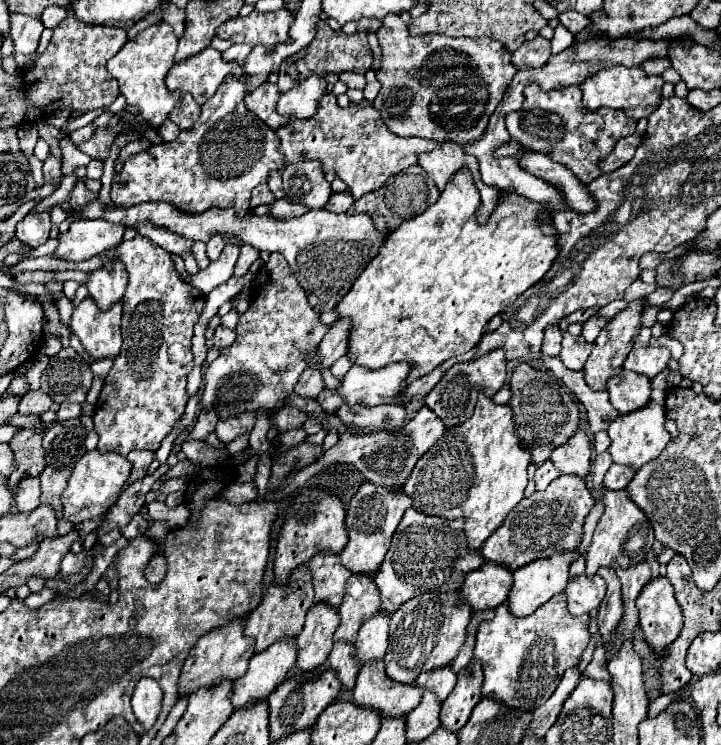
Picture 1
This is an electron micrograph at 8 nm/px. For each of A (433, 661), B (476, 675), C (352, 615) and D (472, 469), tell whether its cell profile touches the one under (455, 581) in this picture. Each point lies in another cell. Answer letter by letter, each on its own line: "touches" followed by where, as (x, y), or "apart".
A: touches (423, 593)
B: apart
C: touches (378, 589)
D: touches (449, 519)

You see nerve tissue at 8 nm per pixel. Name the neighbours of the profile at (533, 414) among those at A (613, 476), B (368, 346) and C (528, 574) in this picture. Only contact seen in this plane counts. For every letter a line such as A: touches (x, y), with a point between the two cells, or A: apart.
A: apart
B: apart
C: apart

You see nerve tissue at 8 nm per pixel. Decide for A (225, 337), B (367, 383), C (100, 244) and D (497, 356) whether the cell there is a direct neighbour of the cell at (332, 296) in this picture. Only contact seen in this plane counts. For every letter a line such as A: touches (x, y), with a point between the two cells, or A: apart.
A: apart
B: apart
C: touches (103, 218)
D: apart

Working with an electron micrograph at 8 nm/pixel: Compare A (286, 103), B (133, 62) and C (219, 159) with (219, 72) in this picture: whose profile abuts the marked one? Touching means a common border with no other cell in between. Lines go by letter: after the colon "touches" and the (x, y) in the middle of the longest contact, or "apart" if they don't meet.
A: apart
B: touches (165, 83)
C: touches (219, 85)

